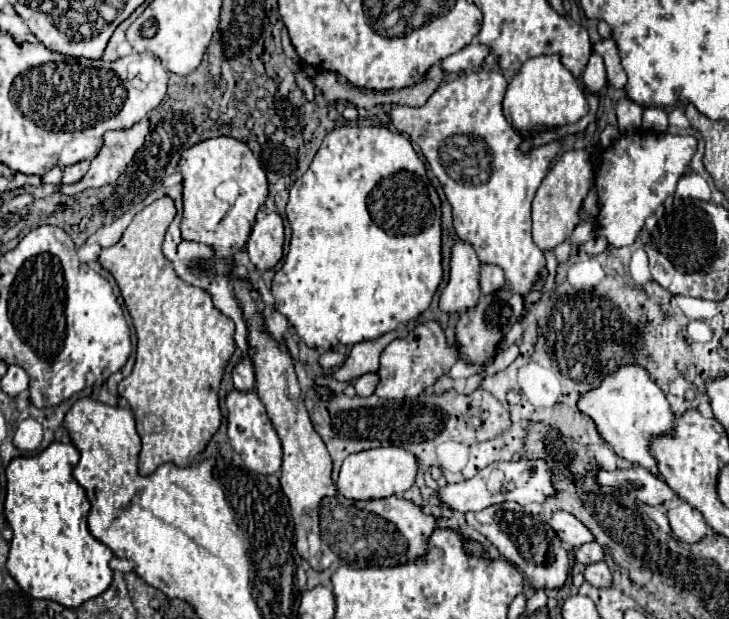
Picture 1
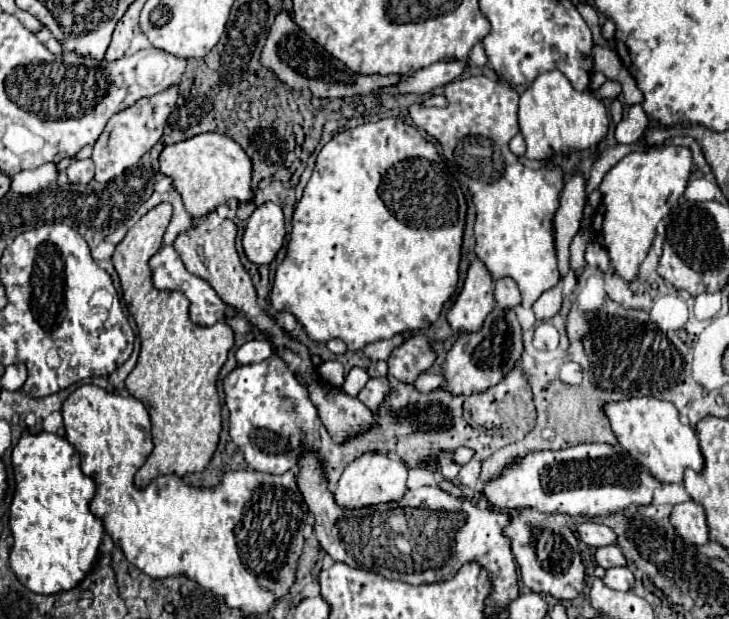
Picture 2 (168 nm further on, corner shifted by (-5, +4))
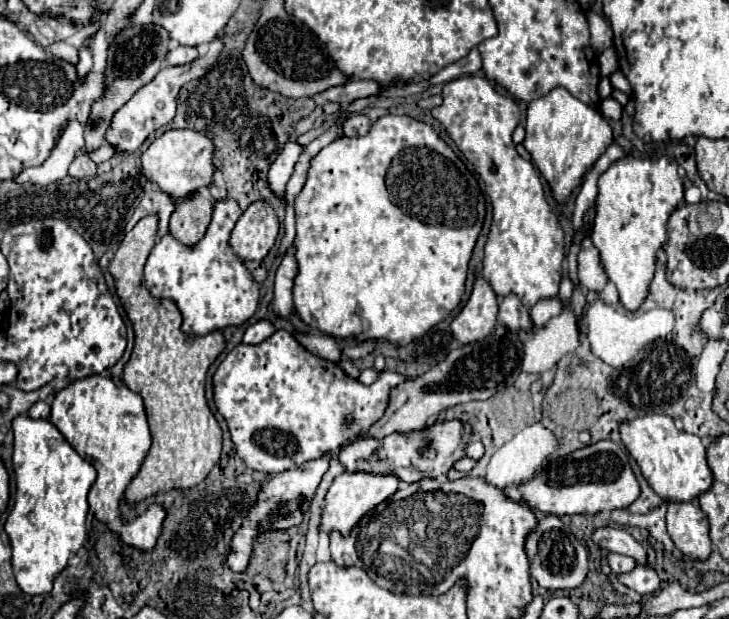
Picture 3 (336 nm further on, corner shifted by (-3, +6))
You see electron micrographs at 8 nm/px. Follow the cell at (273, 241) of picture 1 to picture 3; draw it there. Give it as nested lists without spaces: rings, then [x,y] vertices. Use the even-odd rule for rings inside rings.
[[[253,202],[231,232],[231,248],[241,260],[263,260],[279,232],[275,210],[267,202]]]

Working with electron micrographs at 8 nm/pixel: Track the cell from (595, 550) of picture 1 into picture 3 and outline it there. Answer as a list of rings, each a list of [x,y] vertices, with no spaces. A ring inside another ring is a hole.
[[[609,552],[607,554],[607,564],[611,566],[611,572],[613,574],[623,574],[623,572],[631,572],[637,562],[631,560],[631,556],[623,556],[623,554],[615,554],[615,552]]]

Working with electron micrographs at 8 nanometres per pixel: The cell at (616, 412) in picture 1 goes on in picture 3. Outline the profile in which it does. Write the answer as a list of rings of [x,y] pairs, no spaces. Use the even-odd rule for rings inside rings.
[[[651,414],[651,416],[637,416],[635,420],[623,420],[619,424],[621,440],[629,454],[639,464],[643,476],[651,484],[651,488],[669,502],[687,502],[697,498],[701,492],[709,490],[713,476],[707,466],[705,446],[701,438],[683,430],[677,430],[671,416],[665,414]]]

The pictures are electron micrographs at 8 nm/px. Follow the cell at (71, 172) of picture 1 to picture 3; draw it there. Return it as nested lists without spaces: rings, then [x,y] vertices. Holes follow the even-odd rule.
[[[79,154],[75,160],[73,160],[73,164],[69,166],[69,176],[73,176],[73,178],[77,178],[77,180],[81,180],[81,178],[91,178],[91,176],[95,176],[95,162],[89,158],[89,156],[85,156],[85,154]]]

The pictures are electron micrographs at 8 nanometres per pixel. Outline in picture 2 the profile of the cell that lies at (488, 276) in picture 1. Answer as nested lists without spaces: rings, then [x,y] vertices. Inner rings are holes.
[[[501,278],[495,282],[495,302],[499,308],[515,308],[521,304],[521,294],[511,278]]]

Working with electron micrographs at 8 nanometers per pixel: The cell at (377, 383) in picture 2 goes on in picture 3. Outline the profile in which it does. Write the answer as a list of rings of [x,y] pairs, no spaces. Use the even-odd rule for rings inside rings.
[[[277,330],[257,346],[235,346],[219,364],[213,386],[215,406],[229,424],[237,456],[253,470],[277,474],[333,452],[345,440],[367,432],[383,416],[391,388],[403,380],[413,378],[383,370],[373,384],[365,386],[339,368],[337,382],[335,362],[311,354],[287,330]]]

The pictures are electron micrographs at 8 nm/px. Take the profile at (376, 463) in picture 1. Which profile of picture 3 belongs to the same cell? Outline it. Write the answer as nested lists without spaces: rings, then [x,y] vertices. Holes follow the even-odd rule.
[[[343,472],[343,474],[339,474],[333,480],[333,484],[329,486],[327,496],[325,496],[321,530],[323,532],[339,530],[343,536],[347,536],[349,530],[359,522],[359,518],[363,514],[367,514],[377,504],[381,504],[385,498],[389,498],[397,492],[397,484],[399,484],[397,476],[375,476],[371,472]]]

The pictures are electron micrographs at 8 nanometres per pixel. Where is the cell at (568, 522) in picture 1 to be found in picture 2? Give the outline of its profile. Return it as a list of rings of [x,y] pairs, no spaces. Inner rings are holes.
[[[583,522],[579,528],[579,538],[587,544],[587,546],[609,546],[609,544],[617,544],[617,534],[603,524],[595,524],[595,522]]]

